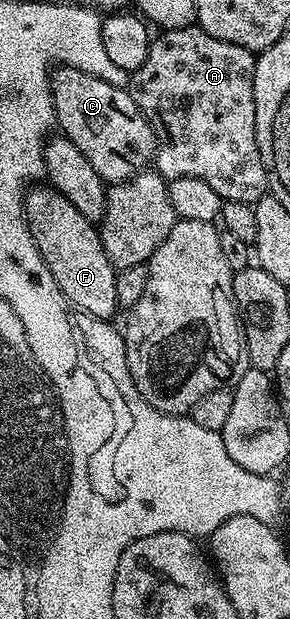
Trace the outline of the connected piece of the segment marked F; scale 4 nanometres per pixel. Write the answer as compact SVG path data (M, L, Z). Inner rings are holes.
M50 184L32 185L24 193L23 214L27 217L27 231L33 236L47 273L57 280L63 297L76 311L93 318L114 319L119 306L115 287L117 271L109 256L105 256L96 223L81 216L81 212L77 212L77 208Z

